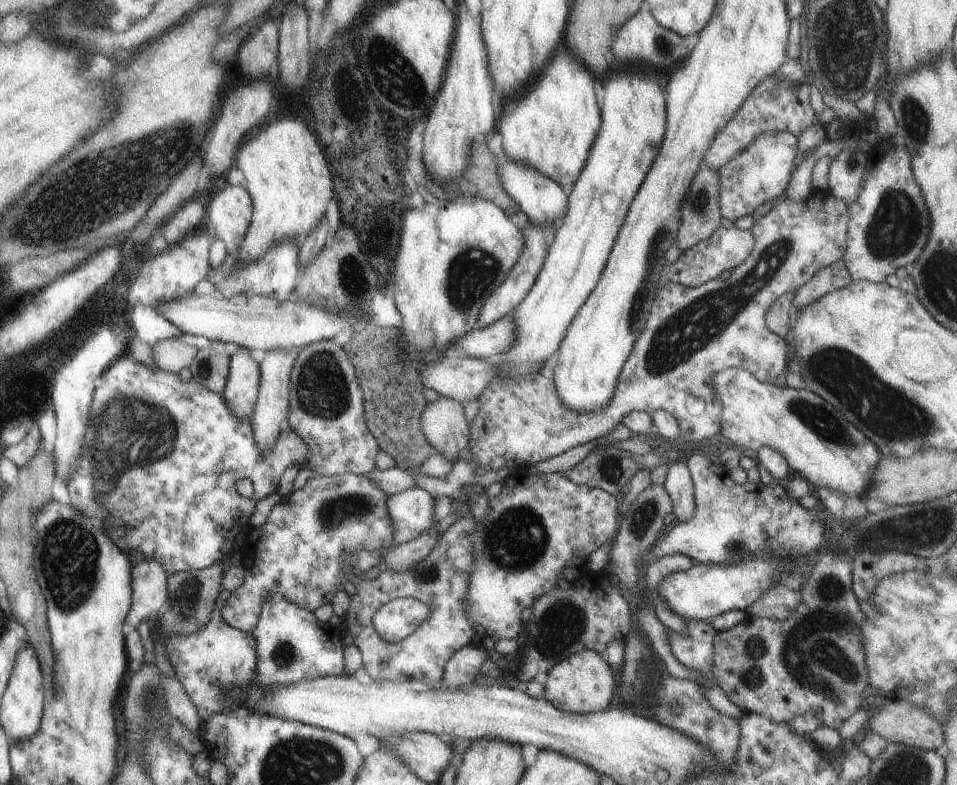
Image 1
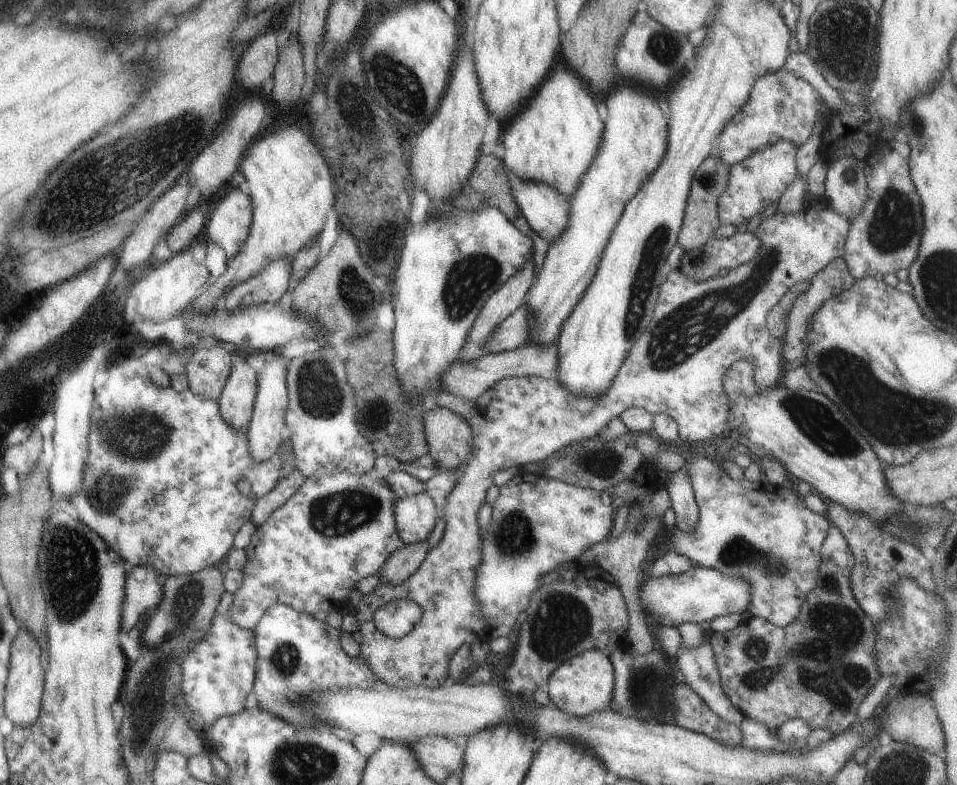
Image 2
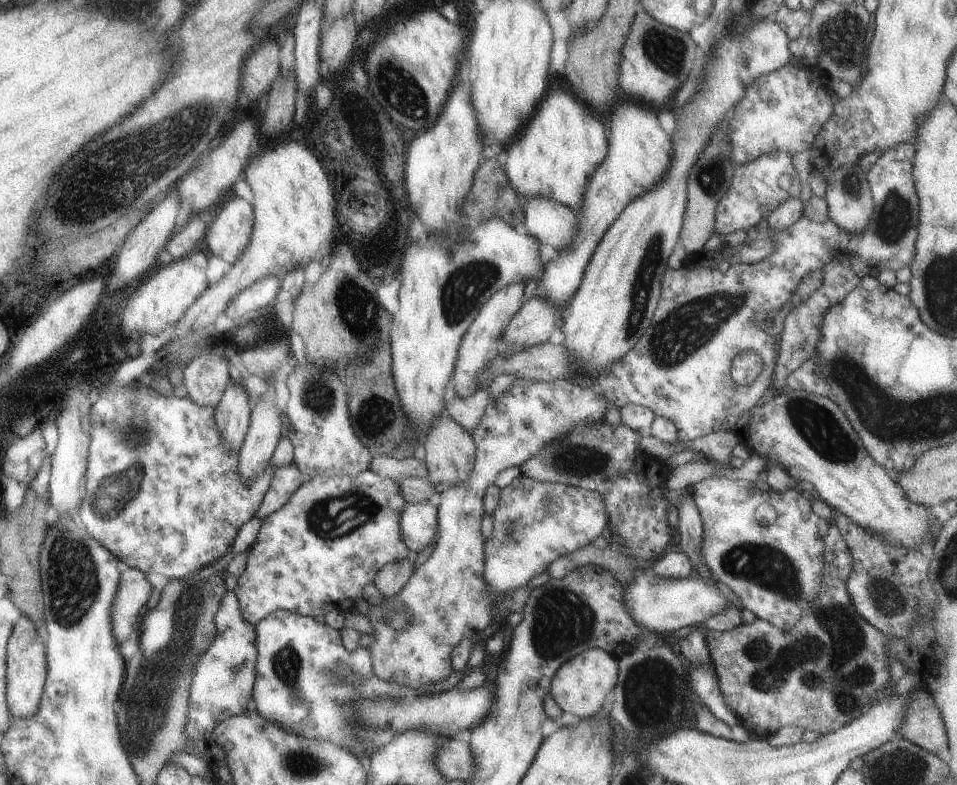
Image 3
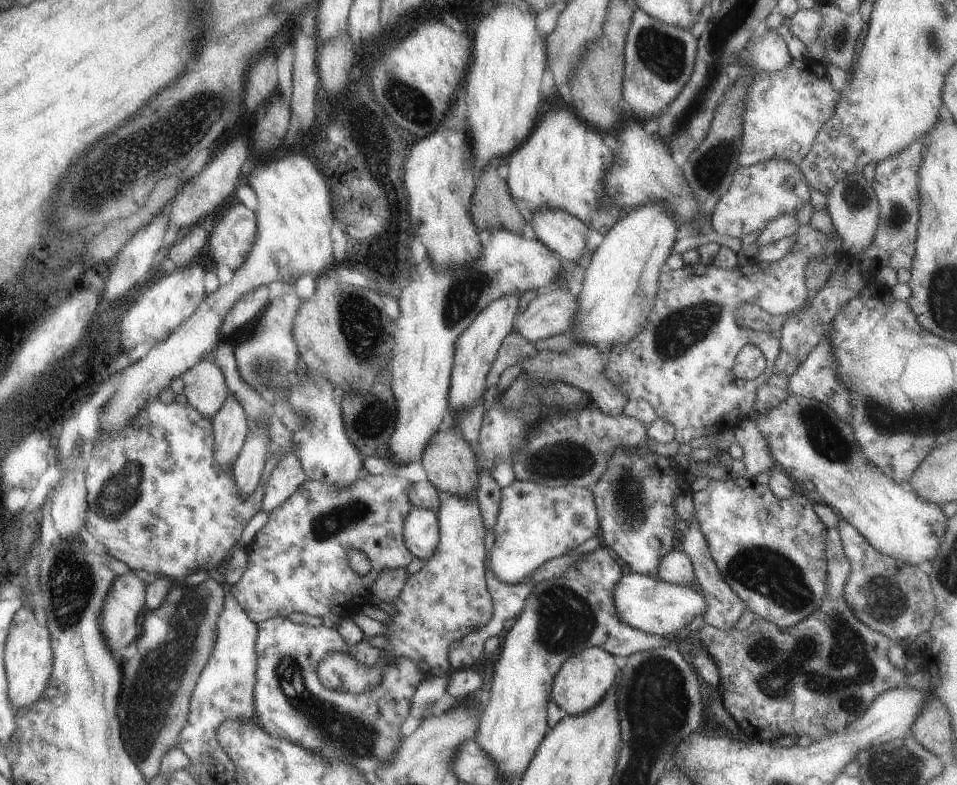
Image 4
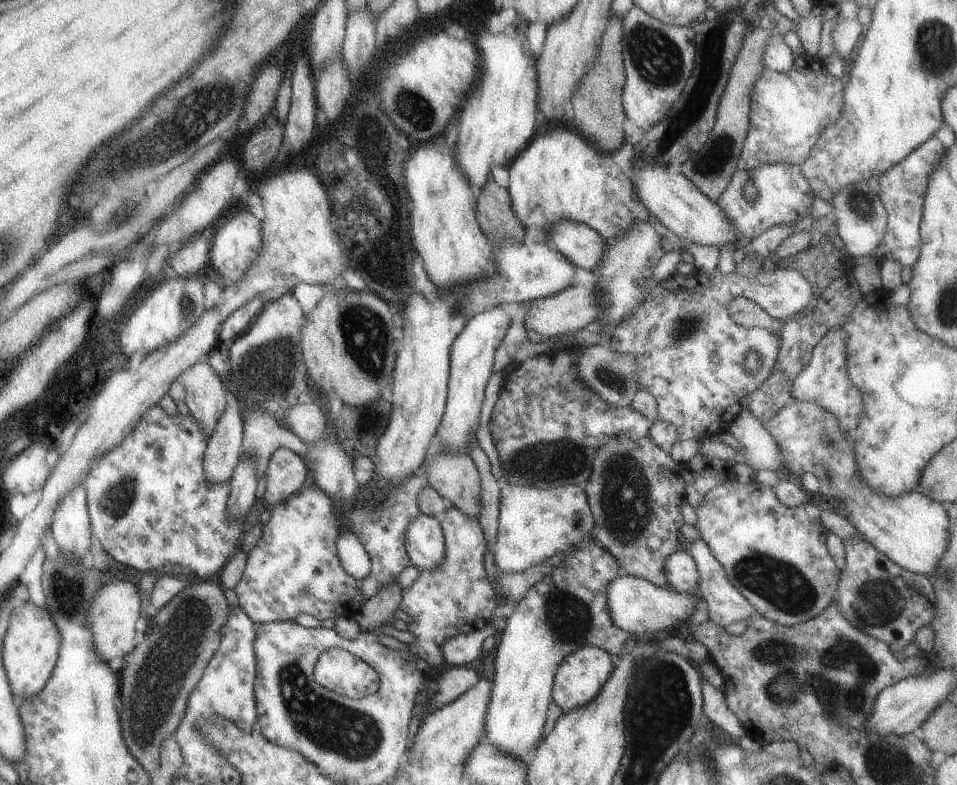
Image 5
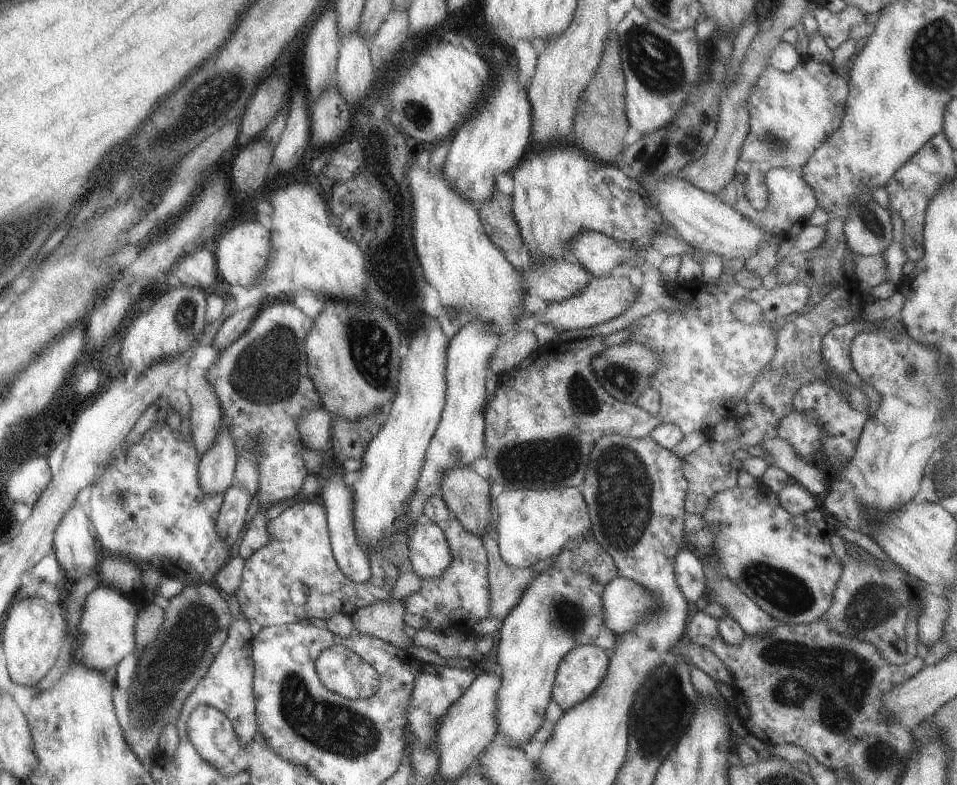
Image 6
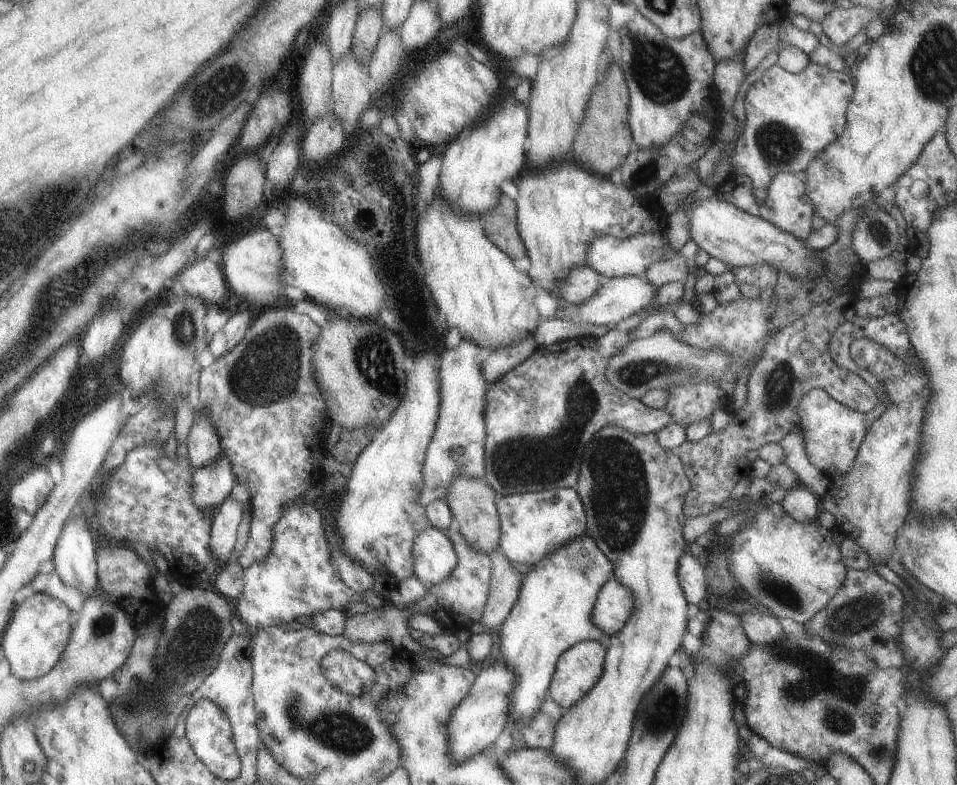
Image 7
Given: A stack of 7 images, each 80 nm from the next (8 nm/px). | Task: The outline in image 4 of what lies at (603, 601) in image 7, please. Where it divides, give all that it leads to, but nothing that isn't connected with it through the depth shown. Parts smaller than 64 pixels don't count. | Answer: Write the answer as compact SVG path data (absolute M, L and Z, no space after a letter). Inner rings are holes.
M623 571L612 590L612 604L616 614L628 627L648 635L667 636L684 628L698 614L702 616L706 602L694 584L664 583L649 574Z

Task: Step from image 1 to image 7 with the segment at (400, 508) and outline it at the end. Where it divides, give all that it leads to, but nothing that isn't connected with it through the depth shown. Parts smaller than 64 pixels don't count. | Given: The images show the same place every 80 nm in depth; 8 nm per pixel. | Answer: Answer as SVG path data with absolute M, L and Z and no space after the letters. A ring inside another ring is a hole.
M431 526L415 536L411 554L415 578L424 586L443 582L457 562L450 540Z

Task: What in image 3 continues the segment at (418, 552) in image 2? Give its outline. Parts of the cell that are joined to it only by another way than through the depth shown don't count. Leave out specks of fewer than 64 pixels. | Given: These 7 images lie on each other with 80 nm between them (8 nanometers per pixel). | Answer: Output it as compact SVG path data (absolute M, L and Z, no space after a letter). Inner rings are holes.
M413 558L391 561L376 572L375 585L383 597L396 595L409 580L413 567Z

